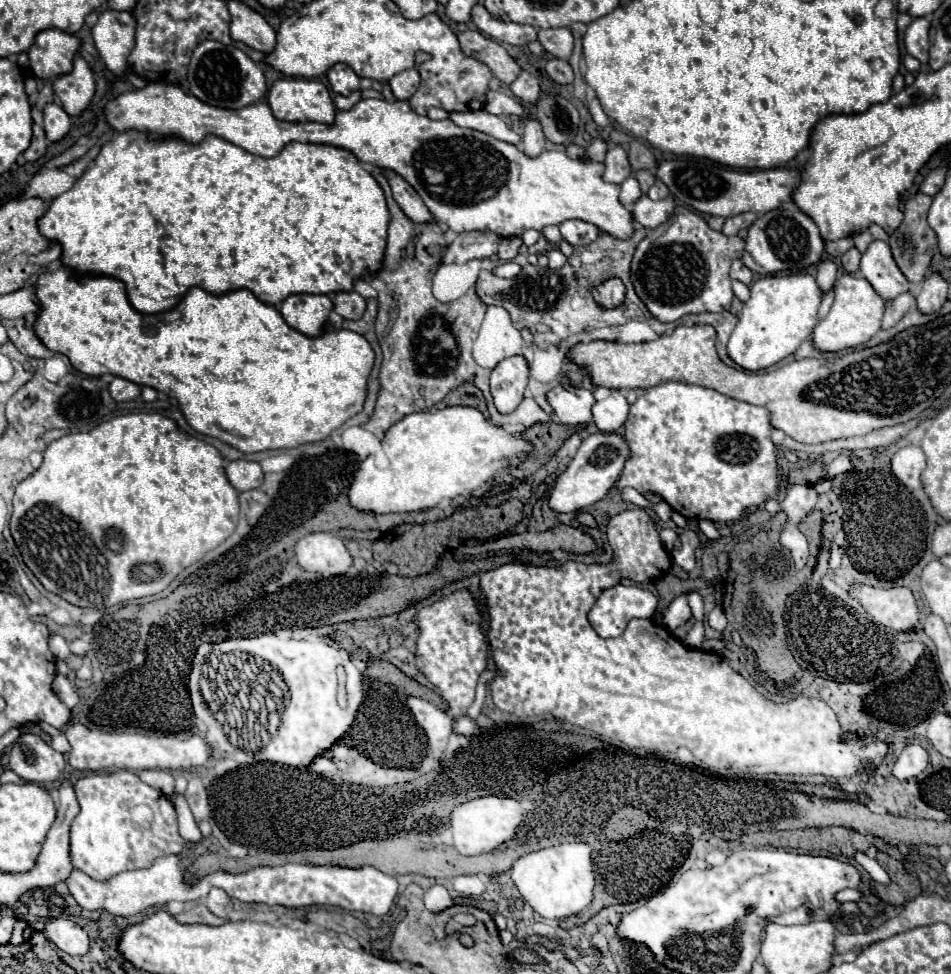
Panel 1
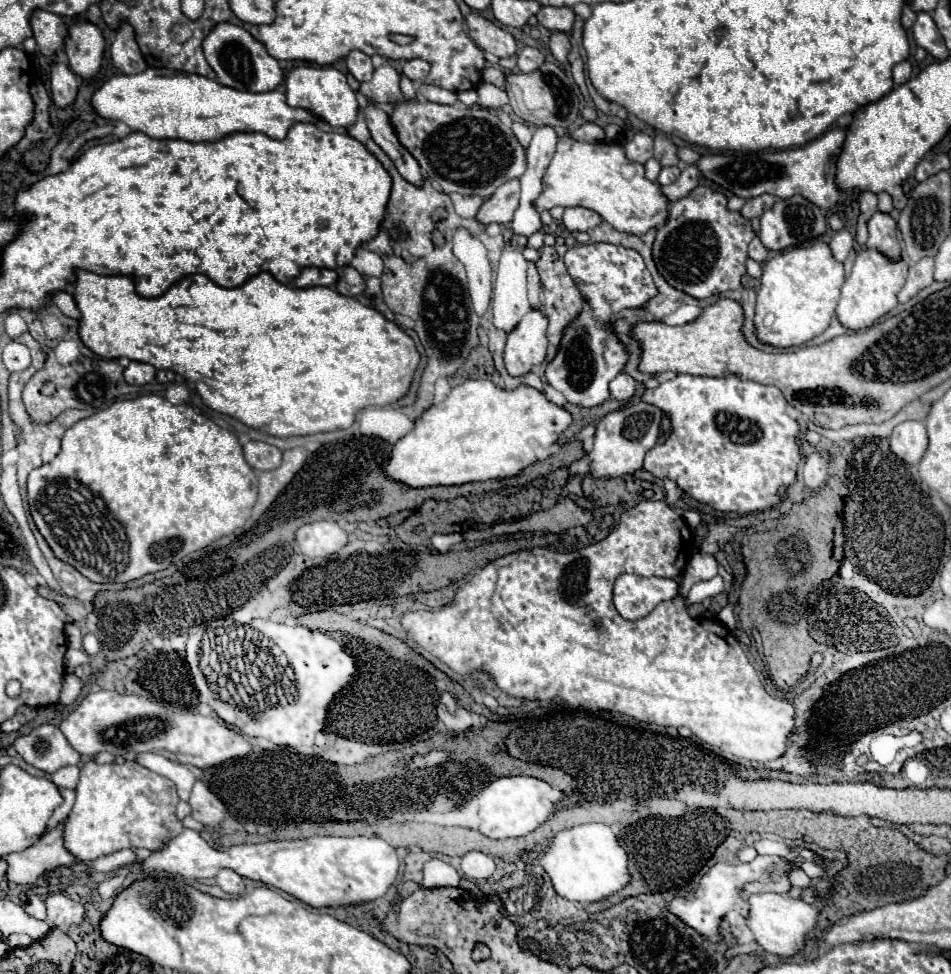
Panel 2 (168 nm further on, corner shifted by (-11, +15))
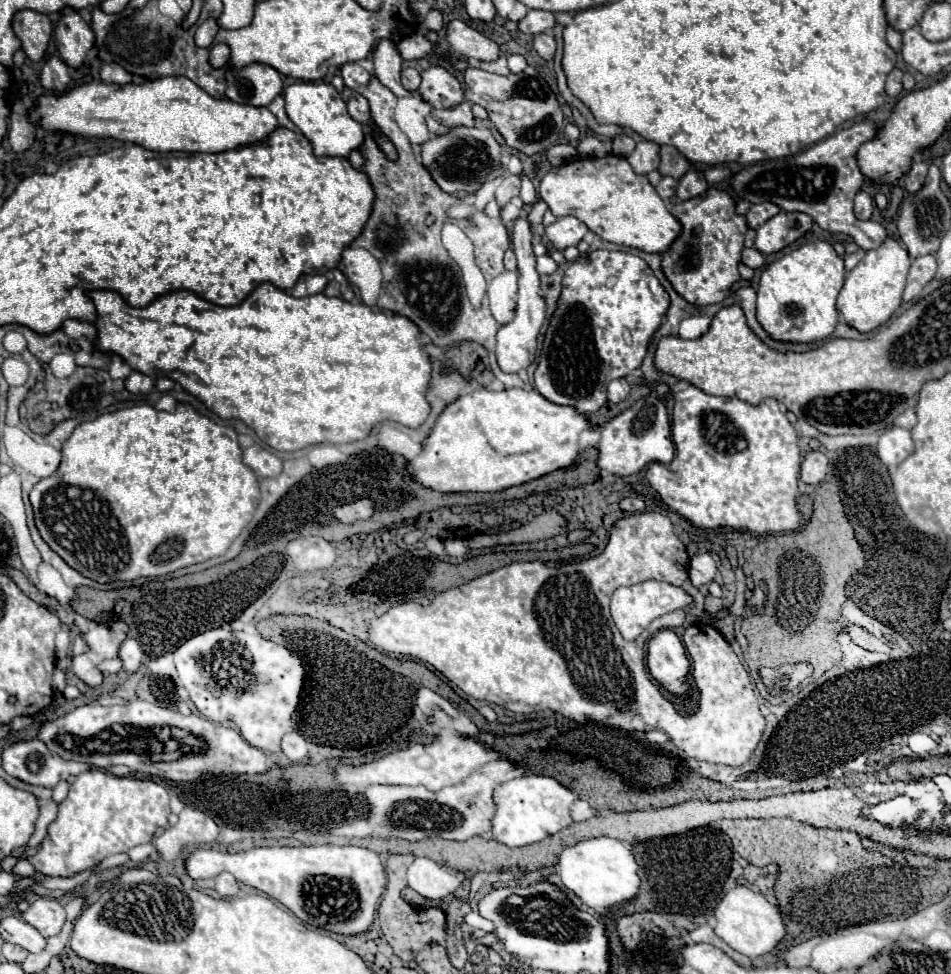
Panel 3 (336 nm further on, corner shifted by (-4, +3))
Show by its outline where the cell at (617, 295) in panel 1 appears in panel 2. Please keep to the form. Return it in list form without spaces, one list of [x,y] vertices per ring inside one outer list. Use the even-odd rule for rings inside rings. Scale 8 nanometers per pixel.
[[[605,242],[577,244],[567,250],[565,266],[589,308],[583,308],[575,320],[567,324],[559,350],[545,368],[545,376],[547,382],[567,398],[567,402],[593,408],[609,398],[609,382],[623,372],[629,360],[629,352],[611,328],[611,314],[643,308],[657,294],[657,286],[639,252],[625,246]]]

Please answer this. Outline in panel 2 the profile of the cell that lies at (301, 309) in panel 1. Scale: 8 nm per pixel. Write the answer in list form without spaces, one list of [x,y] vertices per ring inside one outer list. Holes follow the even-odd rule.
[[[305,268],[299,278],[295,280],[297,288],[309,288],[309,286],[335,286],[337,272],[329,268]]]

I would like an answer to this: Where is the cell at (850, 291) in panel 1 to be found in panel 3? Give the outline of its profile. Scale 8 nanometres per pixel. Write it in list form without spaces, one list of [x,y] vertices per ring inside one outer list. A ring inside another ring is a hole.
[[[886,238],[884,244],[880,244],[880,248],[866,252],[864,260],[860,260],[856,264],[856,268],[846,276],[846,282],[838,294],[836,308],[842,316],[842,320],[850,328],[854,328],[862,334],[872,332],[874,328],[888,322],[888,318],[902,304],[900,296],[904,292],[908,268],[910,268],[908,252],[902,248],[900,242],[896,242],[892,238]]]

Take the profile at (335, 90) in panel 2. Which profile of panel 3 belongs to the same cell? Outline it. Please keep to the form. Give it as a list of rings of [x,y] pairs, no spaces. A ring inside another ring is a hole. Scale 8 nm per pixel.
[[[296,82],[284,90],[286,114],[296,128],[312,142],[316,156],[344,156],[360,148],[364,140],[362,126],[350,118],[346,102],[332,84],[326,82]]]

